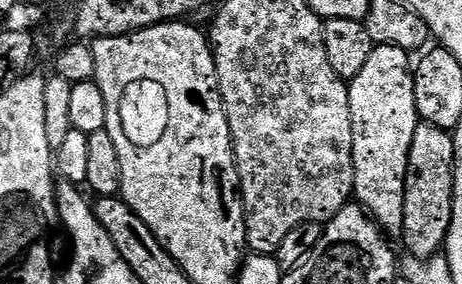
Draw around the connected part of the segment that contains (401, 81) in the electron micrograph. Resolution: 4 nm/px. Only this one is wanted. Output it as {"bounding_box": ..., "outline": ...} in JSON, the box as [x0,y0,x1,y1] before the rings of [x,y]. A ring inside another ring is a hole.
{"bounding_box":[348,46,419,235],"outline":[[[376,46],[364,64],[363,71],[359,71],[359,75],[348,82],[355,167],[353,197],[356,204],[389,235],[401,235],[405,231],[403,203],[407,163],[411,139],[415,139],[415,127],[419,123],[409,57],[410,54],[399,47]]]}

